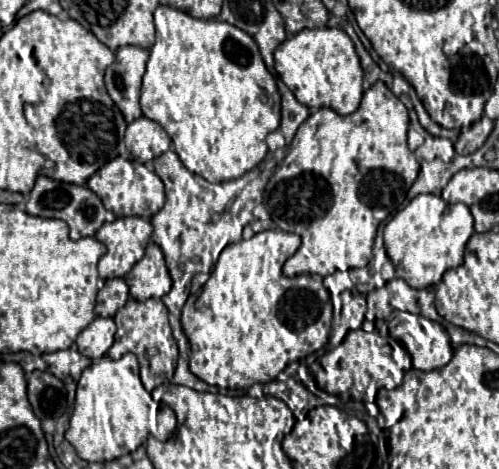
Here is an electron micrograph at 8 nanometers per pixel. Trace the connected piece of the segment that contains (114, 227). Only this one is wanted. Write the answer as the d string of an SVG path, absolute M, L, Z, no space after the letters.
M138 216L116 218L114 222L106 222L96 234L96 238L108 248L108 252L98 262L100 278L106 280L106 278L122 278L122 276L126 276L130 272L130 268L144 256L150 236L152 236L152 224L148 220L144 220L144 218L138 218Z

